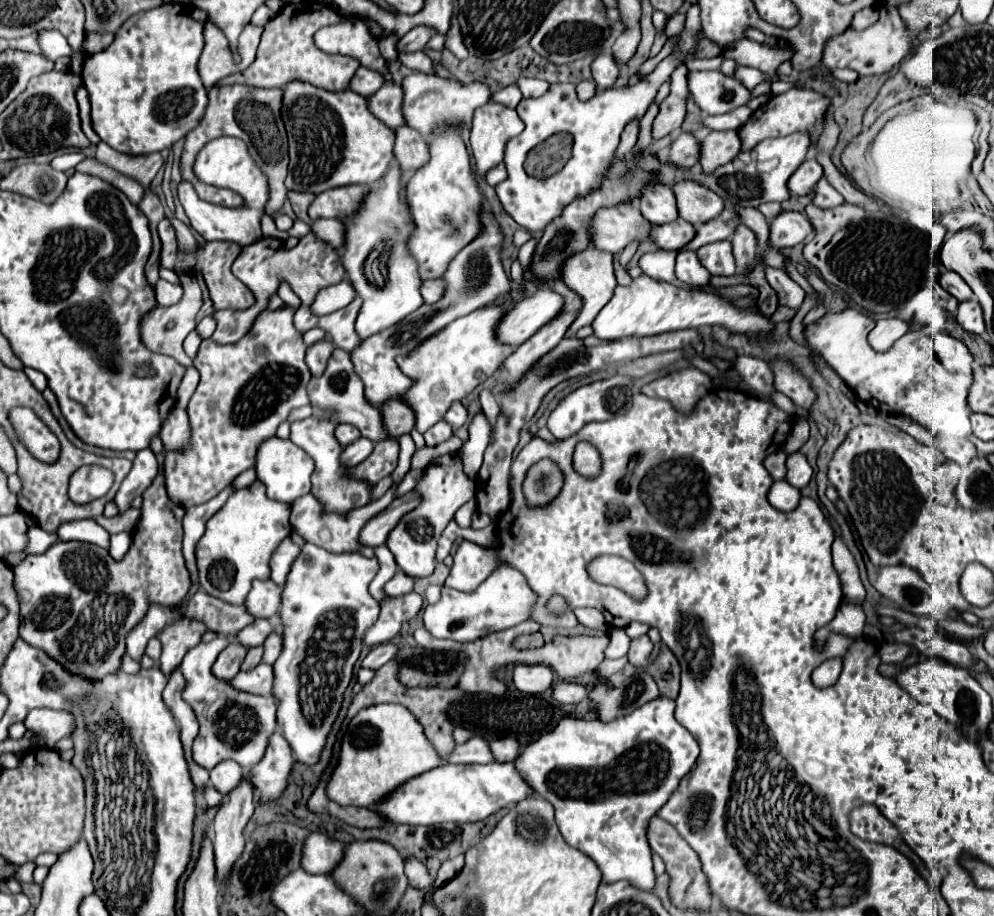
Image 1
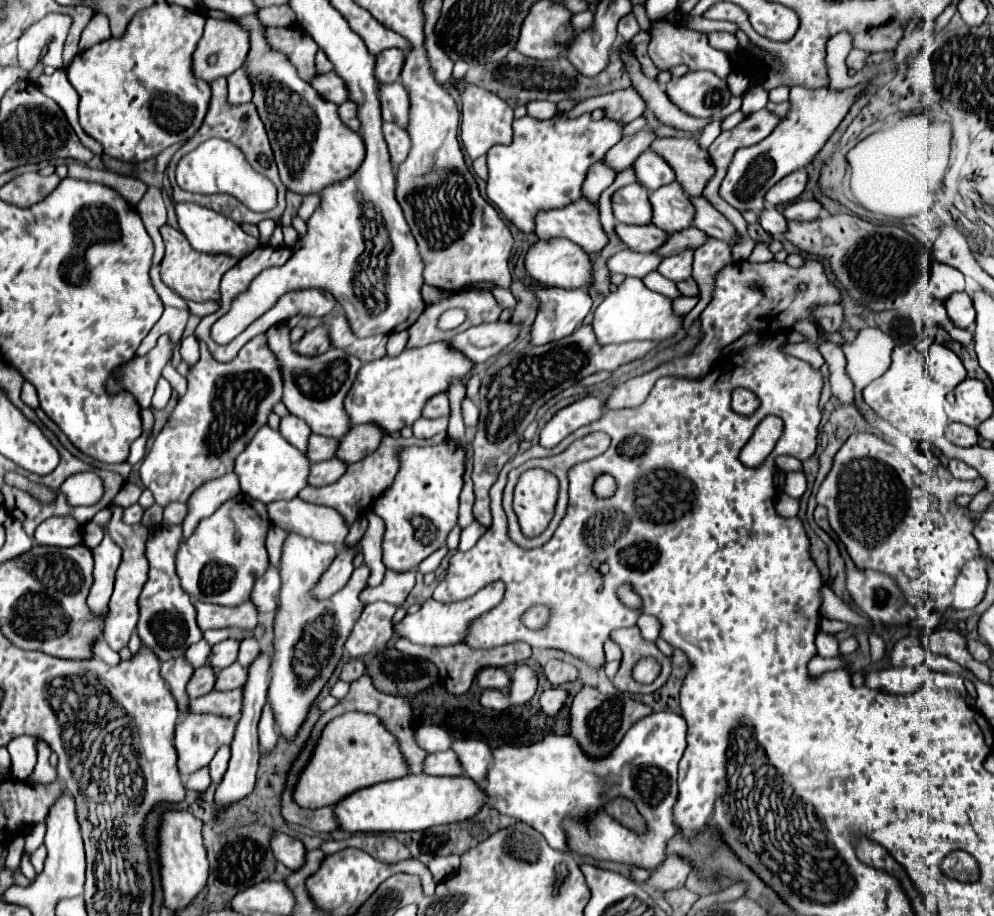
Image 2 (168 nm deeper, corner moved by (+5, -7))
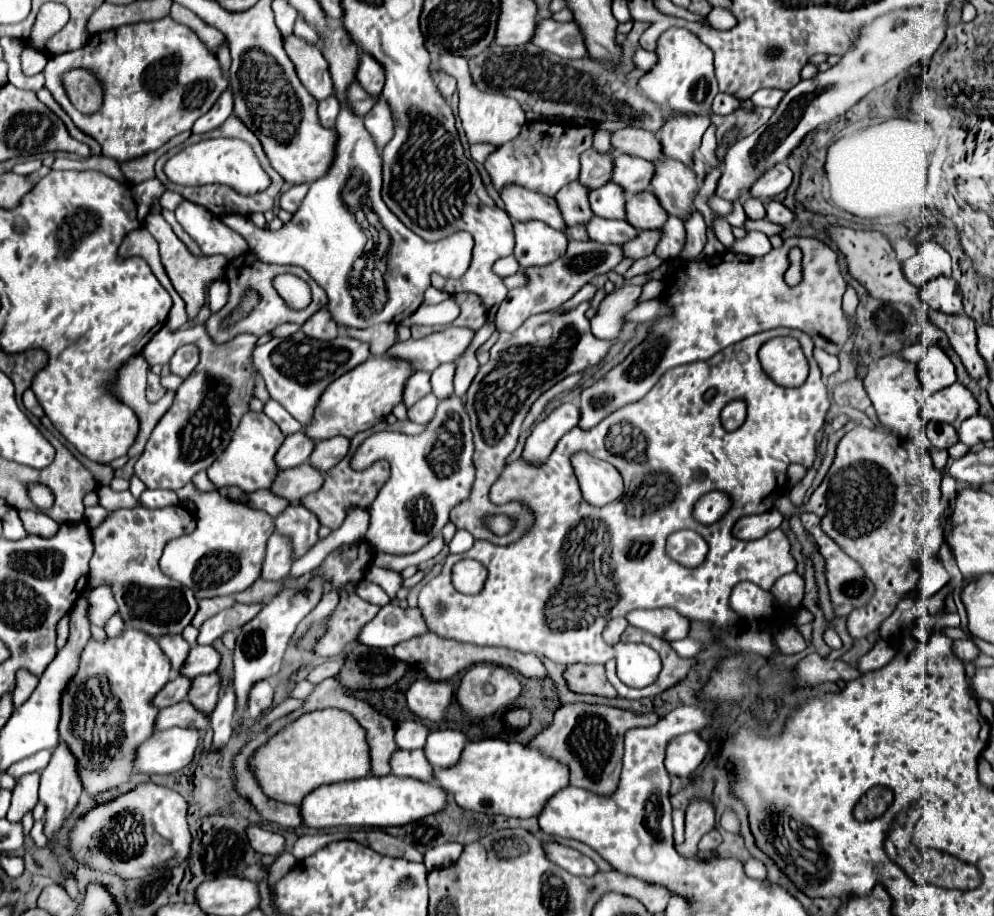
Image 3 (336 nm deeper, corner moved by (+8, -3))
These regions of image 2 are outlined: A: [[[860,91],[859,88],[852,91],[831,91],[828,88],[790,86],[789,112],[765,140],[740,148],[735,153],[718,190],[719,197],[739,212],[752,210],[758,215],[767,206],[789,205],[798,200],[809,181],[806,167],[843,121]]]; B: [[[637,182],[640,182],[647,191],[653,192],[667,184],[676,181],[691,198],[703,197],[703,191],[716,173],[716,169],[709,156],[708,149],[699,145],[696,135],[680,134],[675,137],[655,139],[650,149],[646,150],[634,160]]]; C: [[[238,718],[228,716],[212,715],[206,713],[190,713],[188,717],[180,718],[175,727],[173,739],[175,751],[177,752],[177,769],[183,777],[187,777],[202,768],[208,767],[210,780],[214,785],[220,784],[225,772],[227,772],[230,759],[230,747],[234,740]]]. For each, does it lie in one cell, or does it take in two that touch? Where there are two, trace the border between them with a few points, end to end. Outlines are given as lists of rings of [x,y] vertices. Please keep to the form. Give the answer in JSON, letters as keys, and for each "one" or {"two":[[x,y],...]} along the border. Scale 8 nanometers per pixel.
{"A":{"two":[[805,169],[799,168],[791,171],[780,179],[764,195],[764,202],[767,205]]},"B":{"two":[[649,149],[660,155],[670,165],[676,180]]},"C":{"two":[[229,747],[224,744],[212,756],[207,764],[208,766]]}}

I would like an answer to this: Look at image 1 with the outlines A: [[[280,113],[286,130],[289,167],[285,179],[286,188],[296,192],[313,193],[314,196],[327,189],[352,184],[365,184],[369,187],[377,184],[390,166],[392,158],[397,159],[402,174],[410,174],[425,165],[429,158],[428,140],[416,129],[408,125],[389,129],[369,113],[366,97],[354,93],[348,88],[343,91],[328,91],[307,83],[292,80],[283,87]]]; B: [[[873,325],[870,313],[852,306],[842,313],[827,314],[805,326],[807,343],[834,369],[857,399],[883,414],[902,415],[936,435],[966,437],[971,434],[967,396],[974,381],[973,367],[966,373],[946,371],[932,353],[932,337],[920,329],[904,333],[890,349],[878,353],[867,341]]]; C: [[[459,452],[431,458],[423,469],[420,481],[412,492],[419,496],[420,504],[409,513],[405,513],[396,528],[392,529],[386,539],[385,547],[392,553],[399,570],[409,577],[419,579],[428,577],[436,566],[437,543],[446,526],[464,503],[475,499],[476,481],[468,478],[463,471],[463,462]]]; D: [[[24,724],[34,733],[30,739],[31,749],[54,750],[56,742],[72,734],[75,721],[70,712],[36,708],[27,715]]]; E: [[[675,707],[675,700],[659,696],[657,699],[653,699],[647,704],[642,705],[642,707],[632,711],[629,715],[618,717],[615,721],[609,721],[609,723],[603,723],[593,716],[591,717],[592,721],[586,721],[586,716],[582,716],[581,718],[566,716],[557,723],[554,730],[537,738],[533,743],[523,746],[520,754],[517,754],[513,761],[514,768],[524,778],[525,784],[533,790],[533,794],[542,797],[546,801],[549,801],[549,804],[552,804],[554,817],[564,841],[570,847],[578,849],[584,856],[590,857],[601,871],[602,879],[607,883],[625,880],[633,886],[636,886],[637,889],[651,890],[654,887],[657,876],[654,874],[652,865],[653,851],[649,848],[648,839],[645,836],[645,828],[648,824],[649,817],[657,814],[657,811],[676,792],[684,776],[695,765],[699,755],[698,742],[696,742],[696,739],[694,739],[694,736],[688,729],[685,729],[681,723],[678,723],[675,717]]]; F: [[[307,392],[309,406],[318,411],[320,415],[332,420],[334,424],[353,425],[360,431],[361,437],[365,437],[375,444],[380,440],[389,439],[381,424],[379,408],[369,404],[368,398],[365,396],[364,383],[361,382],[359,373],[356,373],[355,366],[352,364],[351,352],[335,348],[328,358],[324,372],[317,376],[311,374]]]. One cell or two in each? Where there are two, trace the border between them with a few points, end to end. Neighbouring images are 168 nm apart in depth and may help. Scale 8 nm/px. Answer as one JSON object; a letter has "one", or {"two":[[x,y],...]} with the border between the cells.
{"A":{"two":[[393,130],[392,152],[395,157]]},"B":"one","C":"one","D":"one","E":"one","F":"one"}

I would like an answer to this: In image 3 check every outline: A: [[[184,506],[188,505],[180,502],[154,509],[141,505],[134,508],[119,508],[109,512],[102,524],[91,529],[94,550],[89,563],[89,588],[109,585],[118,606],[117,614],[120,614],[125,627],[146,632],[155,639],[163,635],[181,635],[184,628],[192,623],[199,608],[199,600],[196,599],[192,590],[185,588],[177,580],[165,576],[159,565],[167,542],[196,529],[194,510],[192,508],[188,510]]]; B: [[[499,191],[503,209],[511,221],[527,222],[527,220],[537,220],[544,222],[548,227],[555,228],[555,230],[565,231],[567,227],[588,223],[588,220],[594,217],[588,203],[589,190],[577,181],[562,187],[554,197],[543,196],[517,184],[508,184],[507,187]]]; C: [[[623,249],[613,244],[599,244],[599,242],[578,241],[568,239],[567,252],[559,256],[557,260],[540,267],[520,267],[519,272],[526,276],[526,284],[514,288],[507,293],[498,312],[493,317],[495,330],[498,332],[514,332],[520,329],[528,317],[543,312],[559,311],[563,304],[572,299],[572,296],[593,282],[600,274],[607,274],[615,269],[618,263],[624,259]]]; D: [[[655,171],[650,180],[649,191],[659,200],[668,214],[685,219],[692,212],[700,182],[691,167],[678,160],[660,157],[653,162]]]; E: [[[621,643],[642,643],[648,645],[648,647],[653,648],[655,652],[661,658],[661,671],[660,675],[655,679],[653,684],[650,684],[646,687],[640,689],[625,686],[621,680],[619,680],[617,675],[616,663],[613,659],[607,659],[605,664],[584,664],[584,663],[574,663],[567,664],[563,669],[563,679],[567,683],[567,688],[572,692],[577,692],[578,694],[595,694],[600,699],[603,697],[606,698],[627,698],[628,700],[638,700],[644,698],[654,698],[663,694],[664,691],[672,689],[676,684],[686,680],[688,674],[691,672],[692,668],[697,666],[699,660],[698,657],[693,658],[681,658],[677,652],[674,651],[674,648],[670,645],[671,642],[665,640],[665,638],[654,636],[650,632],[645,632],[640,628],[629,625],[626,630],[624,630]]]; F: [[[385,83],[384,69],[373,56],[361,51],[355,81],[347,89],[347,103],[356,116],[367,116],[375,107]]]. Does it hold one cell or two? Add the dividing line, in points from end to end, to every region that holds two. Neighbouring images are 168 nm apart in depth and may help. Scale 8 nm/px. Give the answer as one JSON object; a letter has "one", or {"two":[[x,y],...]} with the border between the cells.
{"A":"one","B":{"two":[[554,197],[553,200],[566,227]]},"C":"one","D":"one","E":{"two":[[603,664],[605,677],[618,696]]},"F":{"two":[[355,81],[366,92],[378,95]]}}

